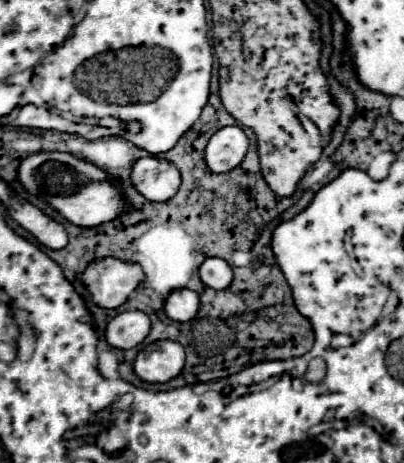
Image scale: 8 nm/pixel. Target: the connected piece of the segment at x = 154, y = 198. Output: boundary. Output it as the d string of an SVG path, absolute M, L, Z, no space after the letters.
M147 156L135 162L131 180L135 188L151 202L165 202L177 194L181 186L181 172L169 160Z

